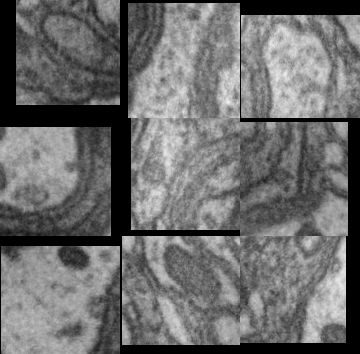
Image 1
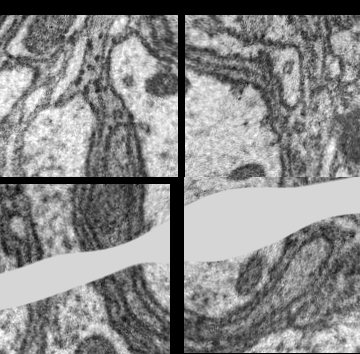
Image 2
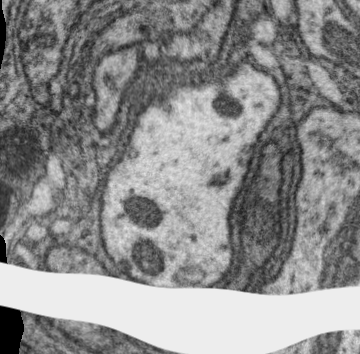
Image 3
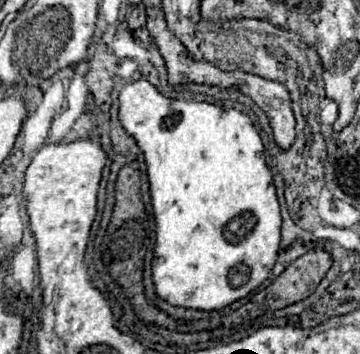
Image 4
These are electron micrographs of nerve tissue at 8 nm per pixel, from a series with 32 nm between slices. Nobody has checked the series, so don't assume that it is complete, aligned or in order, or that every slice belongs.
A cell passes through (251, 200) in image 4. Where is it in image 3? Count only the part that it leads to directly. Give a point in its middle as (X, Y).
(167, 200)

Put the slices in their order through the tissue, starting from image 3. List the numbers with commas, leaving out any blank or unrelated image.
3, 1, 2, 4

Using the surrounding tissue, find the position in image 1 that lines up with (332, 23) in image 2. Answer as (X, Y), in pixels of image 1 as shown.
(168, 183)

